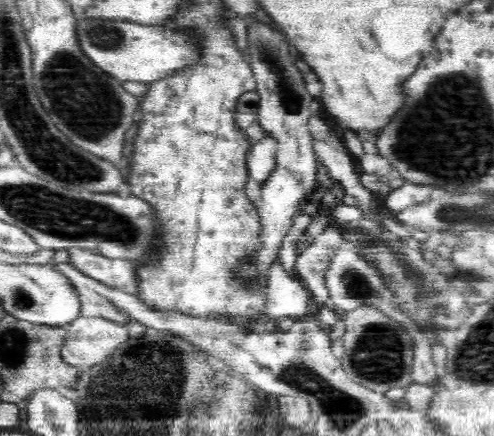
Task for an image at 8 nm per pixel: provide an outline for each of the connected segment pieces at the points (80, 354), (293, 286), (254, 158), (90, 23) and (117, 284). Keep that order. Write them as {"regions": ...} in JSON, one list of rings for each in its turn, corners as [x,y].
{"regions":[[[[80,316],[66,329],[61,357],[72,366],[83,364],[92,367],[108,358],[124,340],[130,338],[126,325],[100,316]]],[[[276,262],[268,270],[267,299],[264,307],[266,320],[294,318],[304,320],[312,312],[312,296],[307,288],[301,288],[302,282],[289,277],[284,267]]],[[[264,134],[246,156],[246,160],[249,160],[250,174],[258,181],[260,188],[276,166],[276,151],[277,140]]],[[[80,17],[75,22],[75,38],[79,44],[83,55],[91,63],[102,68],[102,71],[108,75],[112,74],[115,80],[123,82],[139,82],[144,85],[150,84],[151,81],[158,81],[162,76],[172,76],[176,74],[182,66],[192,66],[200,60],[198,50],[179,32],[170,32],[166,28],[138,24],[134,21],[126,20],[108,20],[104,18],[86,18]]],[[[68,245],[67,256],[70,266],[92,279],[98,280],[112,288],[134,295],[134,268],[130,262],[118,257],[106,257],[92,249],[81,248],[80,245]]]]}

